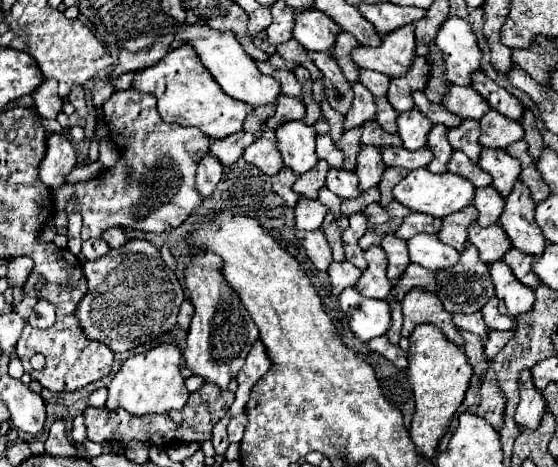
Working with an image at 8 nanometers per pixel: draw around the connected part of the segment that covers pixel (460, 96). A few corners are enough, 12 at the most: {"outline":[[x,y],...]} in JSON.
{"outline":[[446,86],[442,104],[460,118],[490,110],[472,86]]}

